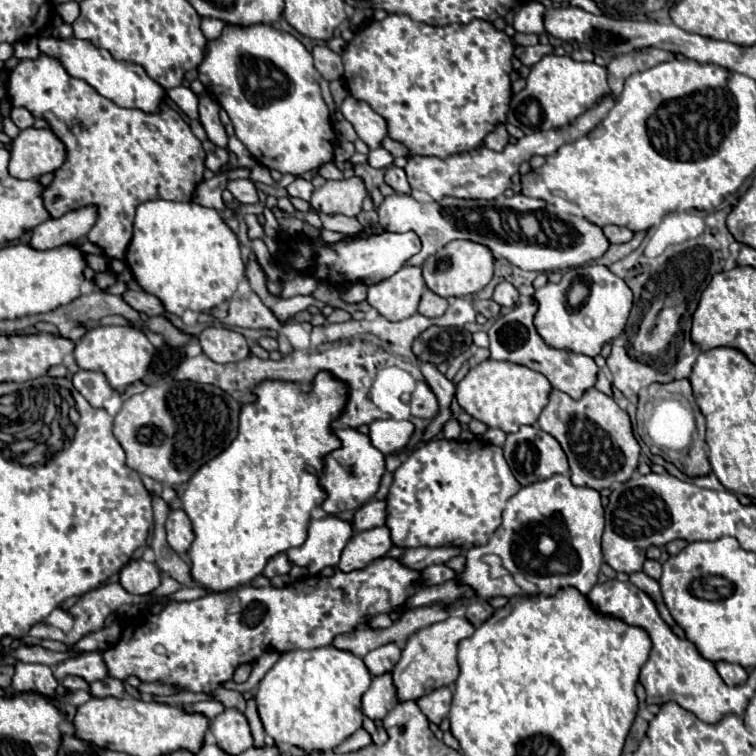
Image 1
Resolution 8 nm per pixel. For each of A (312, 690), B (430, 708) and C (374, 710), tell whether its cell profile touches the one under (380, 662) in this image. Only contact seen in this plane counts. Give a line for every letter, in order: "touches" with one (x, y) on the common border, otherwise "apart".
A: touches (367, 668)
B: apart
C: touches (381, 674)

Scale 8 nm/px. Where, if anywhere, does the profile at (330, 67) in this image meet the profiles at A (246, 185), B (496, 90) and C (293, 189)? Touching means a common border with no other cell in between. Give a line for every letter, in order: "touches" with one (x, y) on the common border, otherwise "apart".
A: apart
B: touches (342, 65)
C: apart

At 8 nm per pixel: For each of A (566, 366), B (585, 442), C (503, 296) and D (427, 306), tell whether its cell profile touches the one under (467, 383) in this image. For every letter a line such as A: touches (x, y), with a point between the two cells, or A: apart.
A: touches (525, 366)
B: touches (544, 406)
C: apart
D: apart

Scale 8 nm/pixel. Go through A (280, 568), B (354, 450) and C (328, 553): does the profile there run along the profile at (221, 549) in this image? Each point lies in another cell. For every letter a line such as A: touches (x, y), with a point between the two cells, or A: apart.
A: touches (271, 558)
B: touches (322, 464)
C: touches (304, 540)

